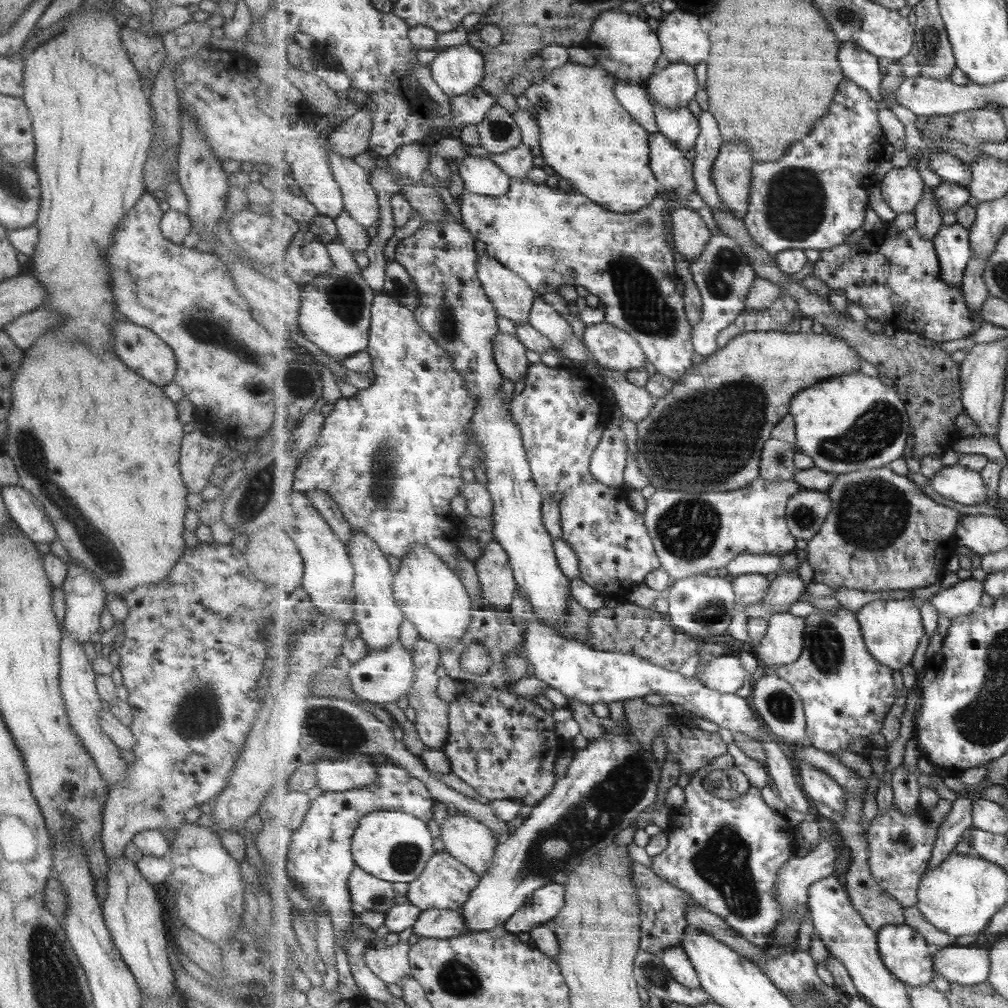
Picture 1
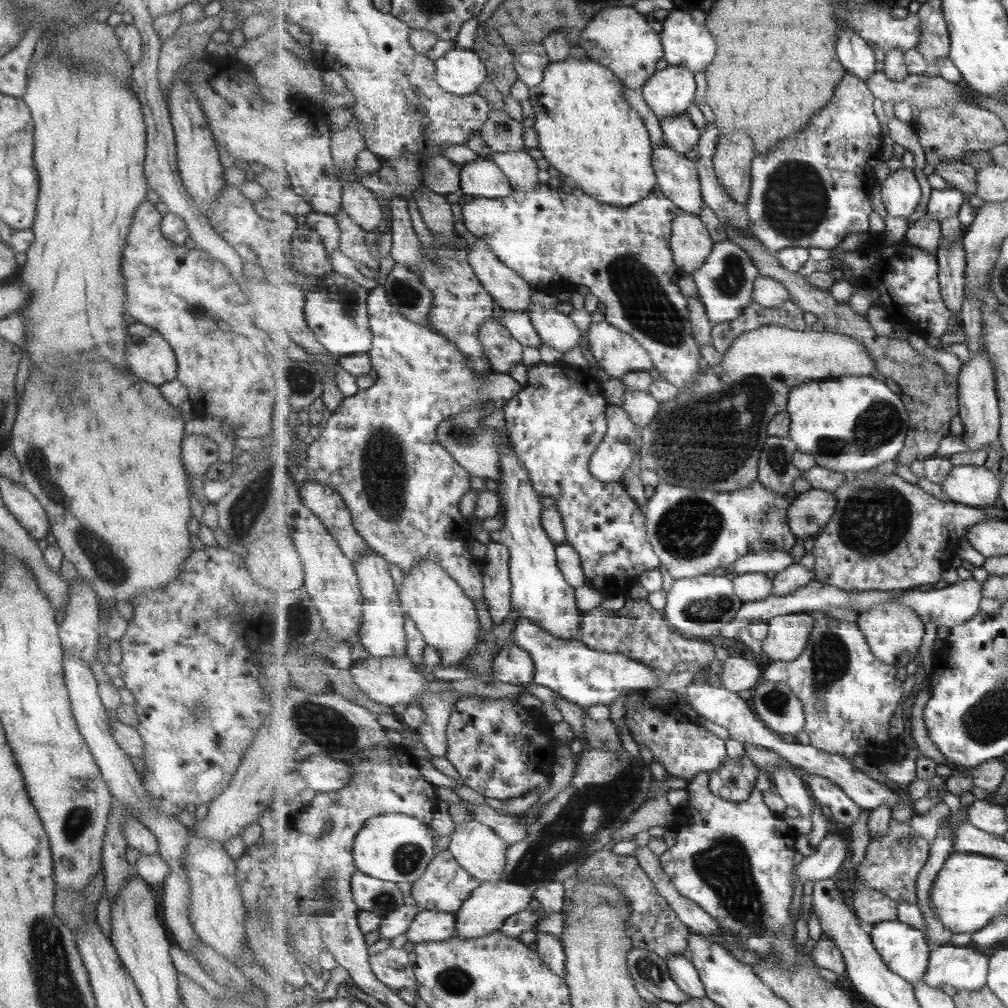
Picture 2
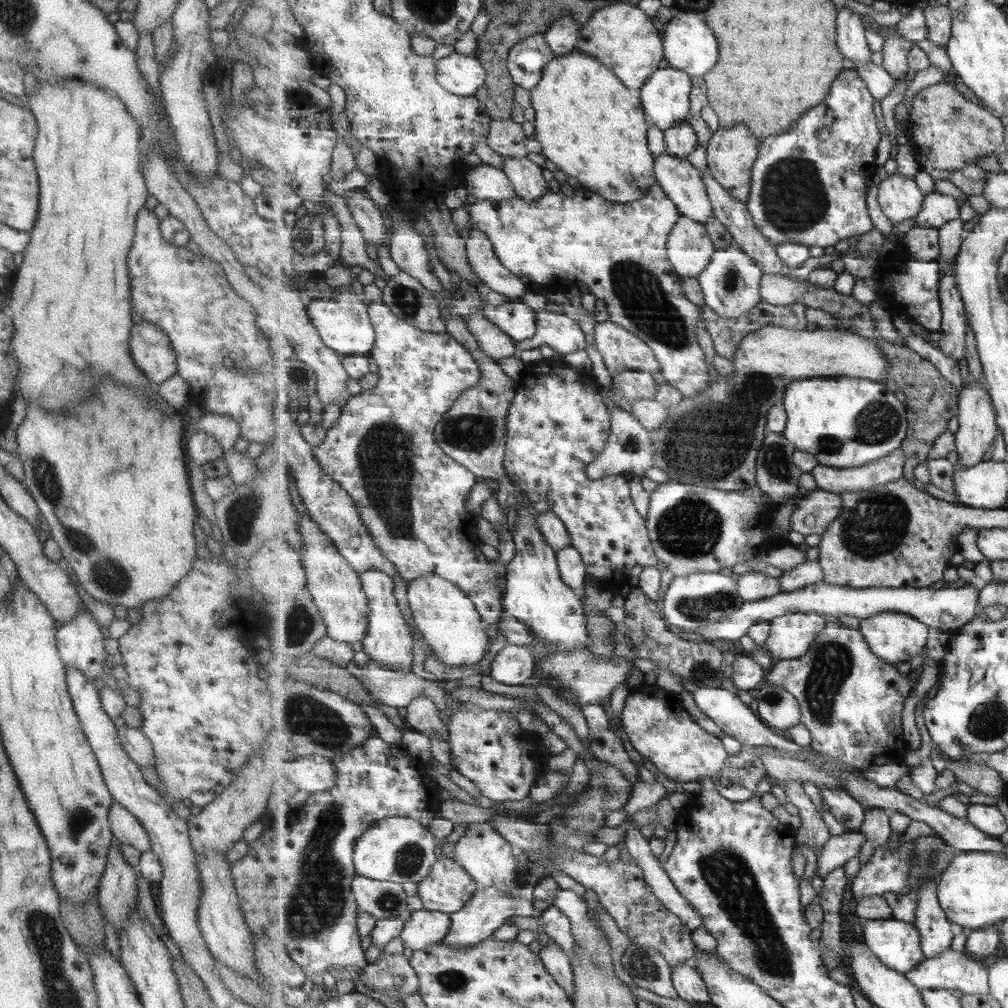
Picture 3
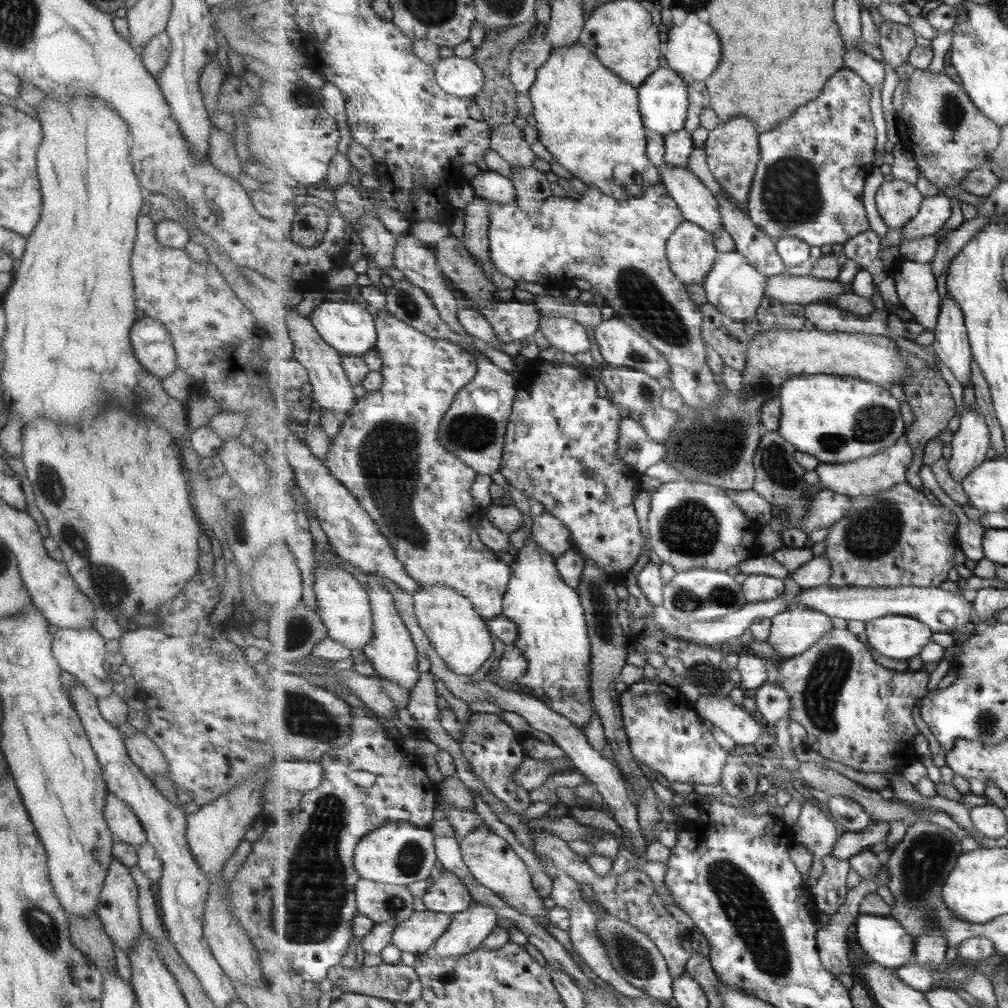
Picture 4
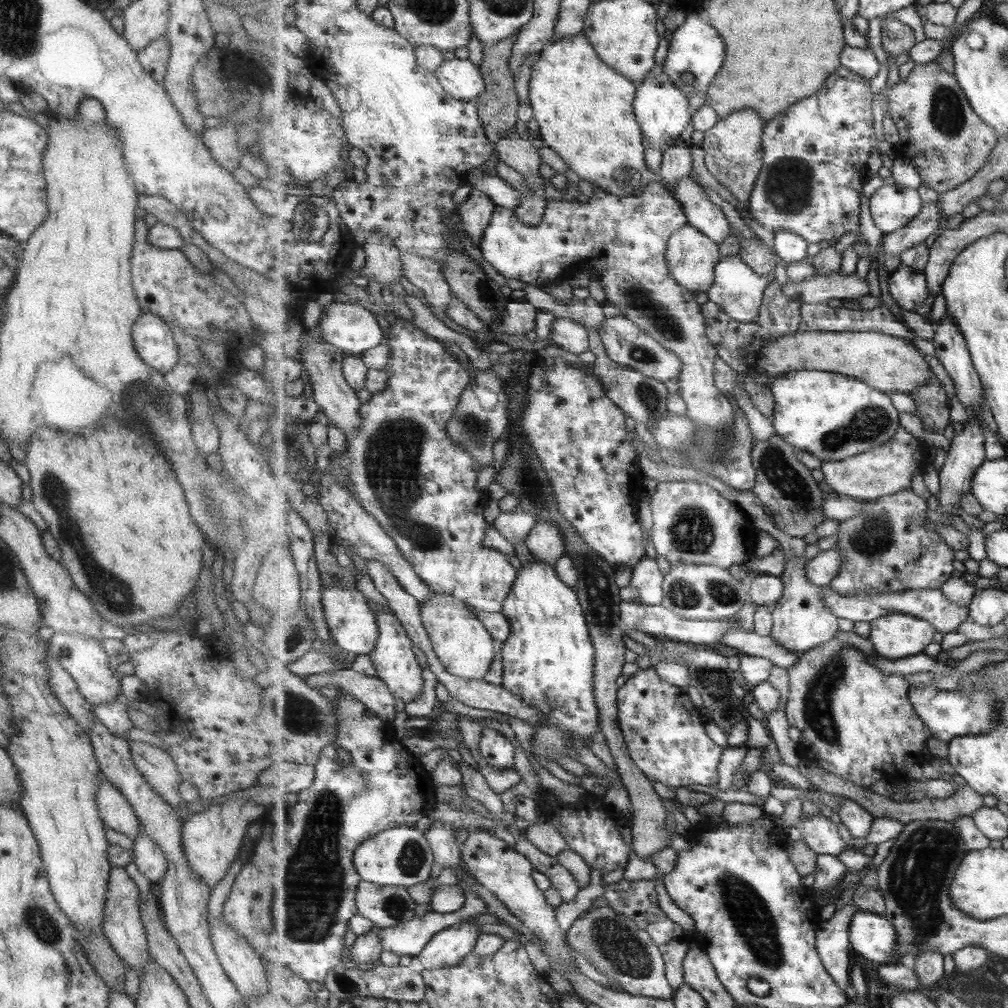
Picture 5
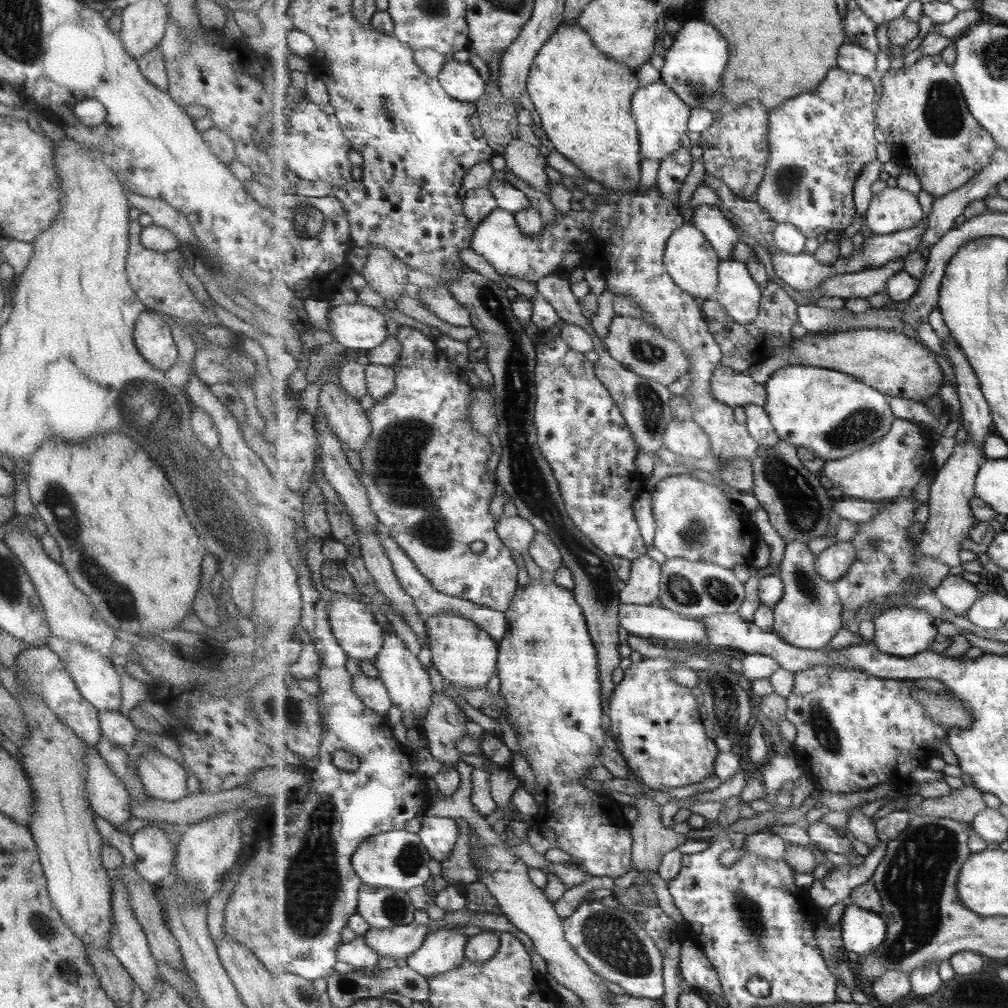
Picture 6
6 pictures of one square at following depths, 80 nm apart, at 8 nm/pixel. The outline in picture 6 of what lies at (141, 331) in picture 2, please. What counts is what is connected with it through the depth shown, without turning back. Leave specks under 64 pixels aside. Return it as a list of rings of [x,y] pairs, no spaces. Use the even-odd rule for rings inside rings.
[[[146,309],[134,325],[133,342],[139,354],[155,368],[166,371],[178,358],[166,318]]]

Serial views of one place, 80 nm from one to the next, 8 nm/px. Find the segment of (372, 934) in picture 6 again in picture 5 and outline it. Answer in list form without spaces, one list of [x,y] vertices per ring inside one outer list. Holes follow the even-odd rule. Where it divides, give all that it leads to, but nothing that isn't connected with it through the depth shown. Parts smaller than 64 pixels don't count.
[[[469,893],[468,902],[463,909],[447,914],[428,910],[423,916],[417,915],[413,920],[381,929],[380,939],[384,950],[390,950],[398,957],[417,957],[435,934],[447,927],[460,924],[469,916],[489,912],[489,908],[490,906],[477,899],[476,895]]]

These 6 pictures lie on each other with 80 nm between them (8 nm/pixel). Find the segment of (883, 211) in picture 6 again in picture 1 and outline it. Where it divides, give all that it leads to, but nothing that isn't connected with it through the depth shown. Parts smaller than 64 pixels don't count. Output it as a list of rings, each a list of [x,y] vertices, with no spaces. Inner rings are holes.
[[[914,163],[891,168],[880,185],[885,202],[899,215],[914,213],[926,192],[925,182]]]

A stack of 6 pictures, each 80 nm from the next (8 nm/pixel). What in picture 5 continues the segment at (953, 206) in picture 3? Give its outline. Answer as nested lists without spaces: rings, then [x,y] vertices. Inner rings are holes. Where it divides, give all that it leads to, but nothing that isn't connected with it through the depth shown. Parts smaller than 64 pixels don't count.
[[[938,201],[924,203],[922,213],[914,221],[894,233],[885,233],[882,238],[882,254],[901,256],[906,250],[923,244],[940,226]]]

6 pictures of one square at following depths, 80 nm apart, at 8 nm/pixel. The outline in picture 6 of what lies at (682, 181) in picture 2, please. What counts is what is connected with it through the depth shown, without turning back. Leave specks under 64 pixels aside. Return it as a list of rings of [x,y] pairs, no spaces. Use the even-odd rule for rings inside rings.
[[[709,204],[693,207],[692,224],[706,234],[722,262],[734,258],[732,252],[739,242],[739,234],[734,222],[726,217],[720,207]]]

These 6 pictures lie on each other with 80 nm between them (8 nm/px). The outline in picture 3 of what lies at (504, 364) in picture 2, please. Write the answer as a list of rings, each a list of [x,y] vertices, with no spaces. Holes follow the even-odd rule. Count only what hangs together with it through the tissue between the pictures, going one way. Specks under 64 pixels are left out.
[[[471,314],[466,323],[481,349],[496,361],[499,358],[515,356],[516,342],[513,341],[513,338],[509,337],[499,325],[493,324],[483,314]]]

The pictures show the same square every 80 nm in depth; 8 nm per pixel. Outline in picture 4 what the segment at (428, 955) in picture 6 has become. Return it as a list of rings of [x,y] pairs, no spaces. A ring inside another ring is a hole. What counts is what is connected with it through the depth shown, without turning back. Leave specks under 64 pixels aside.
[[[475,901],[467,910],[455,913],[454,921],[451,923],[450,928],[435,942],[433,948],[434,954],[440,956],[440,958],[459,958],[464,954],[469,954],[470,952],[482,948],[482,942],[490,936],[496,927],[495,922],[497,922],[498,919],[497,912],[498,910],[495,910],[493,906]]]

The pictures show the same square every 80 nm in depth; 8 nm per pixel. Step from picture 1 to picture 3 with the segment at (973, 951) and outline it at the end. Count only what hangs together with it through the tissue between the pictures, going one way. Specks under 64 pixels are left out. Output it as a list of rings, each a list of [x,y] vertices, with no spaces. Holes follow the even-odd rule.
[[[965,949],[962,951],[947,952],[935,958],[923,959],[914,969],[911,969],[906,977],[918,986],[920,991],[947,989],[954,990],[960,995],[965,994],[991,994],[990,969],[985,968],[981,959],[974,958]]]

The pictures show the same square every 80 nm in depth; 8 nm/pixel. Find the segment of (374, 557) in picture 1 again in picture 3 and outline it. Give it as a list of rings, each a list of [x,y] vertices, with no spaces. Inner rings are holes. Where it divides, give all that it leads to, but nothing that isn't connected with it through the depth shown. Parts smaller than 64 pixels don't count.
[[[368,570],[361,572],[360,578],[367,596],[370,600],[370,630],[363,642],[363,650],[370,659],[381,663],[383,668],[389,670],[396,670],[407,674],[413,672],[413,660],[415,660],[415,642],[413,642],[414,635],[411,634],[411,629],[401,608],[397,606],[397,598],[393,594],[395,584],[393,584],[393,577],[385,574],[382,570]]]

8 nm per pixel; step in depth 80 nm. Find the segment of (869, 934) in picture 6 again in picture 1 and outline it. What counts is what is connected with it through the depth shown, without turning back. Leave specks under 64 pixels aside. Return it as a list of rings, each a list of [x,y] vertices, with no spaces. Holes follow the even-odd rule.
[[[892,925],[882,926],[878,930],[879,950],[886,965],[909,987],[933,984],[934,956],[933,947],[911,926]]]

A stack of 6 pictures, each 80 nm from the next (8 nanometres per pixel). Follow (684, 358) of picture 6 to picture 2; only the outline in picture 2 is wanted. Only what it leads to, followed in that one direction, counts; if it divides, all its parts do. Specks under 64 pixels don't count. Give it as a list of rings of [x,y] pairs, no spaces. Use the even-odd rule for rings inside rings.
[[[610,322],[591,323],[587,332],[588,344],[603,373],[621,378],[630,371],[649,371],[656,368],[650,352],[634,338]]]

